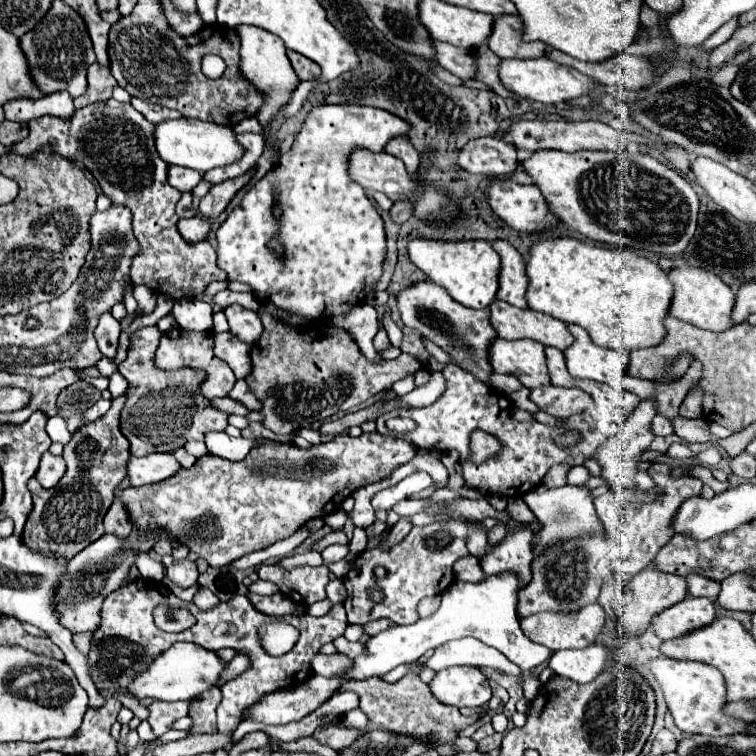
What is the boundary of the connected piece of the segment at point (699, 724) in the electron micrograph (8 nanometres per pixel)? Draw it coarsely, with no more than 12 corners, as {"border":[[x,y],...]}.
{"border":[[651,659],[679,729],[747,731],[721,713],[725,681],[695,661]]}

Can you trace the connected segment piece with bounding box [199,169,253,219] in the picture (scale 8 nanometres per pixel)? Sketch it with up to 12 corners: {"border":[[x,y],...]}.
{"border":[[253,169],[209,189],[199,211],[207,219],[223,213],[233,195],[251,179]]}

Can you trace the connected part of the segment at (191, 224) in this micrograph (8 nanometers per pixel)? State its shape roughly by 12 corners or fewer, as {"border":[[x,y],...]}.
{"border":[[179,219],[179,233],[191,243],[205,239],[211,223]]}

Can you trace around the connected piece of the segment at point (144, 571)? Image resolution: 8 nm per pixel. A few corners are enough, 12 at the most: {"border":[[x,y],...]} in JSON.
{"border":[[145,551],[135,553],[143,577],[163,579],[163,565]]}

